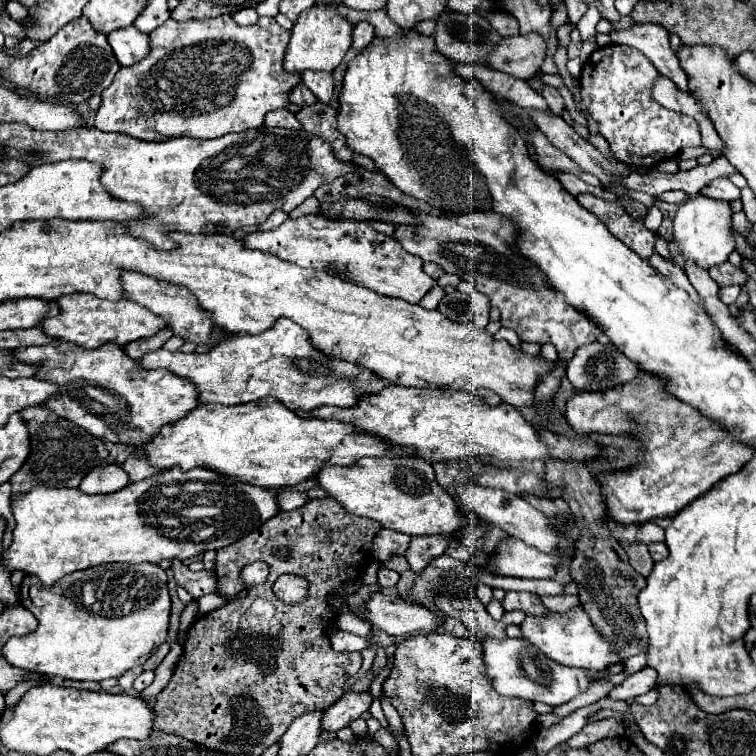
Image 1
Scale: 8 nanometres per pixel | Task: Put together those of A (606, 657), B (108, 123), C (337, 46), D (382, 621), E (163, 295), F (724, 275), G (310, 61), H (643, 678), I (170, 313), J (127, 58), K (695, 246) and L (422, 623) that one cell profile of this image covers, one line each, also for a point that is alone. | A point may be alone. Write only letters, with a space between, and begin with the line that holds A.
A
B
C G
D L
E I
F
H
J
K

